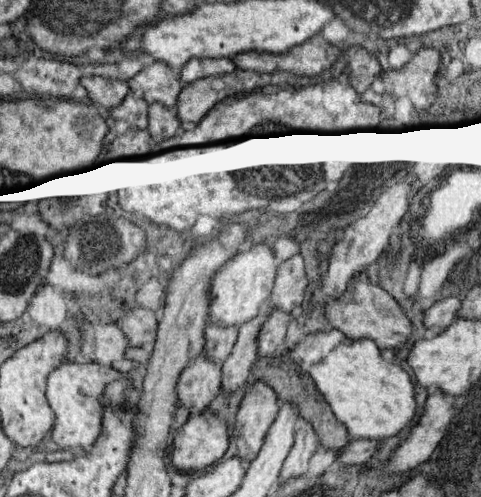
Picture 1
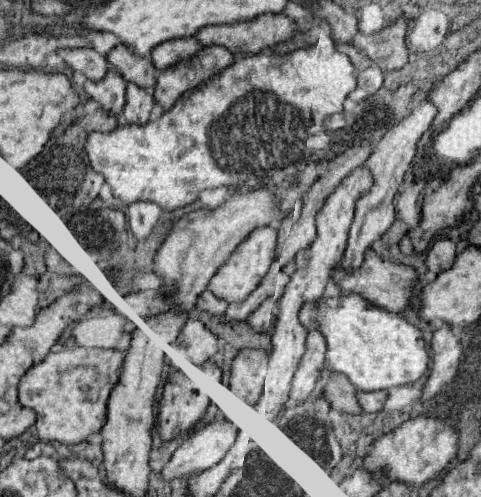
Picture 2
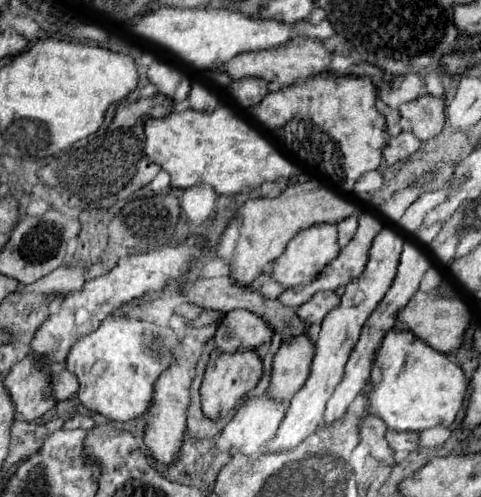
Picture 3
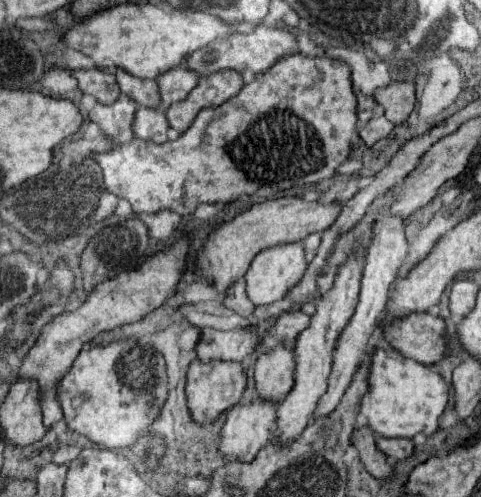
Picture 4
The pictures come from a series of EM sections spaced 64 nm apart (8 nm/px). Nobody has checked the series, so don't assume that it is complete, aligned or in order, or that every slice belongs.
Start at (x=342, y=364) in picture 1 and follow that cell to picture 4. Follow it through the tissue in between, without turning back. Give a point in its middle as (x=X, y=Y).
(x=406, y=398)

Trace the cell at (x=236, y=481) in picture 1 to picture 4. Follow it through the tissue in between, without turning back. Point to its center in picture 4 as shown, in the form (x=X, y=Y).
(x=248, y=427)

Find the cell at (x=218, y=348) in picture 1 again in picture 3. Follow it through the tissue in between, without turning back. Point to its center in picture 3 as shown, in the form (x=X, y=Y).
(x=271, y=289)

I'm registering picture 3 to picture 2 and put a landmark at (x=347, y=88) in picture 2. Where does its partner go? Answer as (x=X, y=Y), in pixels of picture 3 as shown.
(x=385, y=149)

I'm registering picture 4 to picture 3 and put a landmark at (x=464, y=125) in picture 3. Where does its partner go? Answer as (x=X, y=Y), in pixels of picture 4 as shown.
(x=439, y=104)

